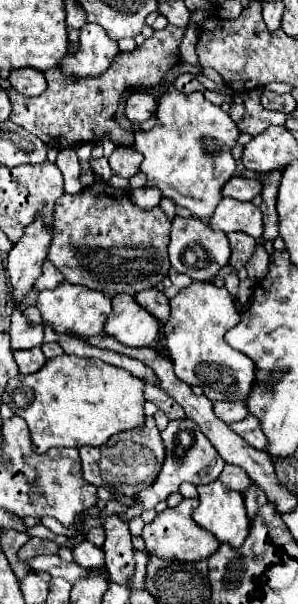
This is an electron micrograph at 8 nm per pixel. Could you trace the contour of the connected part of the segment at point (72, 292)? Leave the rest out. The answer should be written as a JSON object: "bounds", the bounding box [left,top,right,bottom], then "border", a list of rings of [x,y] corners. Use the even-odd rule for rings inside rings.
{"bounds":[36,282,112,338],"border":[[[60,282],[60,286],[52,290],[44,290],[38,294],[36,308],[42,314],[42,322],[50,324],[56,332],[76,336],[76,338],[90,338],[90,336],[104,336],[104,322],[112,312],[110,298],[98,294],[96,290],[88,290],[86,286],[76,286],[70,282]]]}

